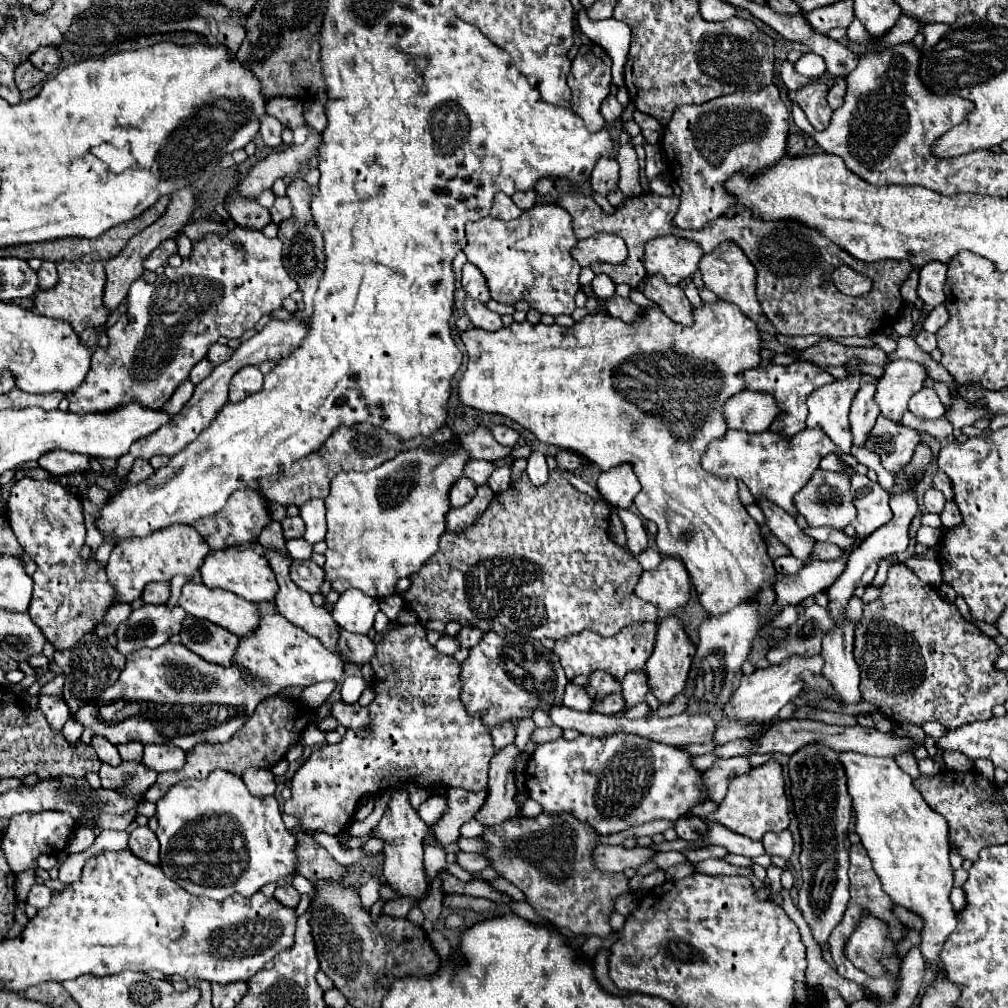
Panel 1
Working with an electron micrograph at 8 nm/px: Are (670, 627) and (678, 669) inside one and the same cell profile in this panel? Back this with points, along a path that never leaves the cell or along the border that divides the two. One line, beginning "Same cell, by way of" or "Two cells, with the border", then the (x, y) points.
Same cell, by way of (672, 671)

